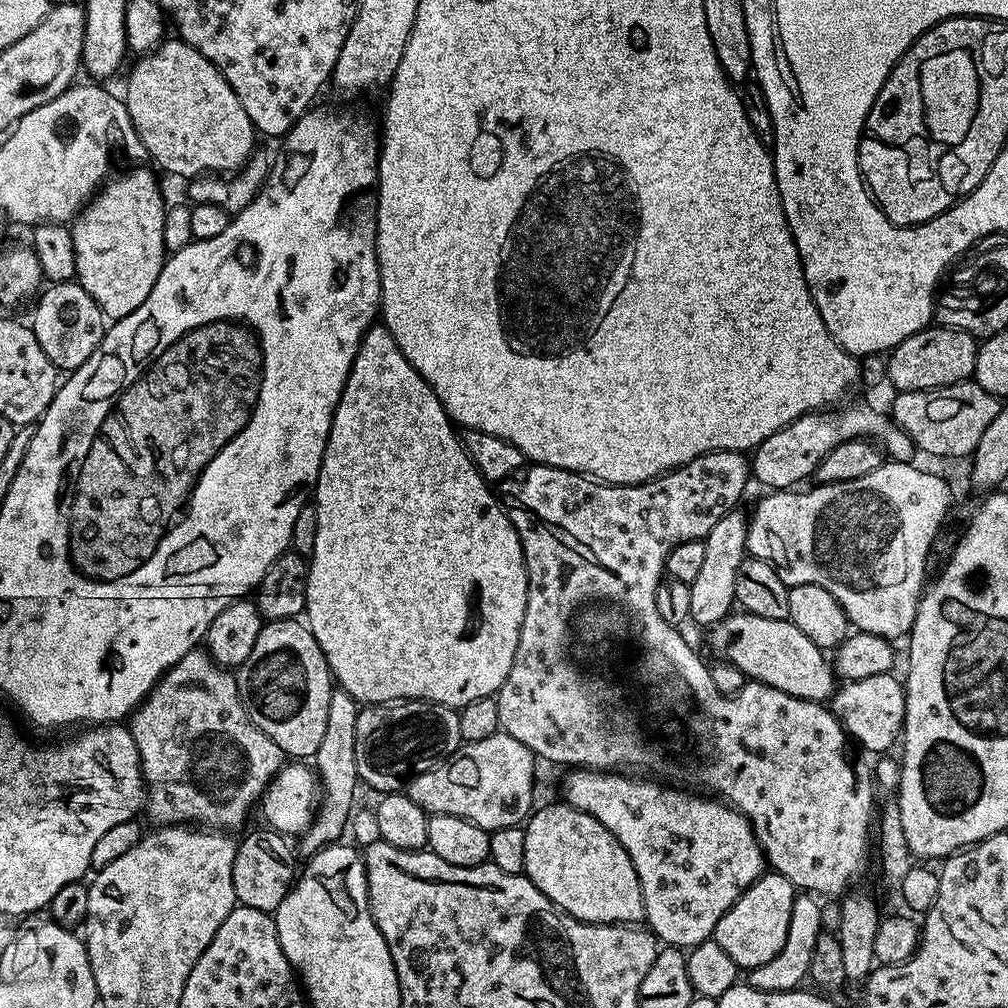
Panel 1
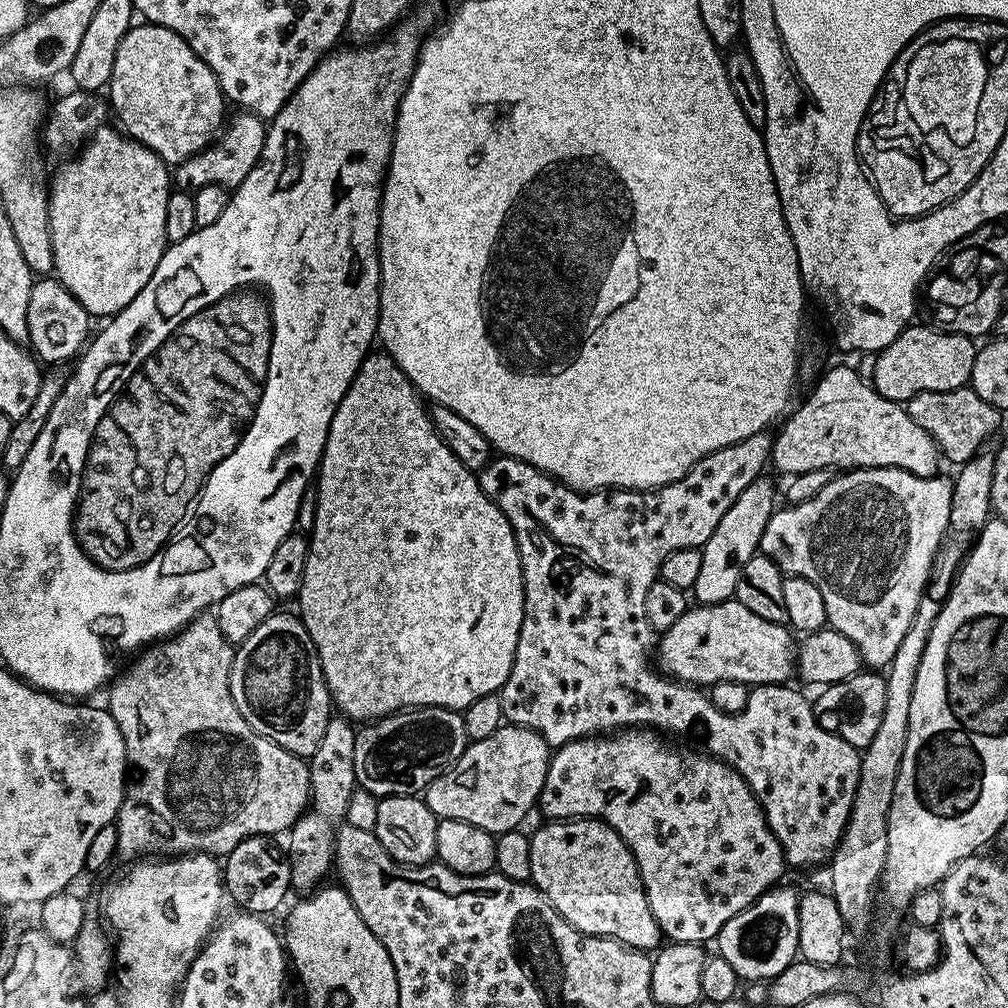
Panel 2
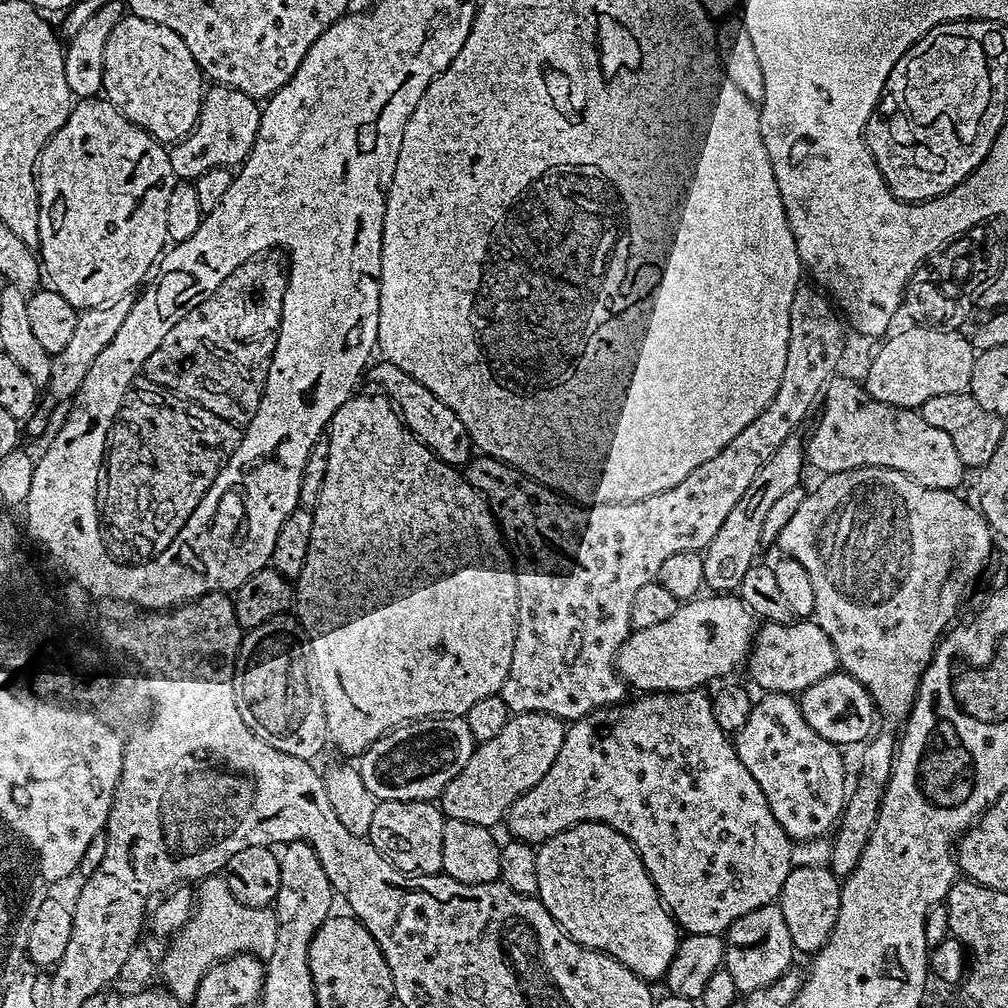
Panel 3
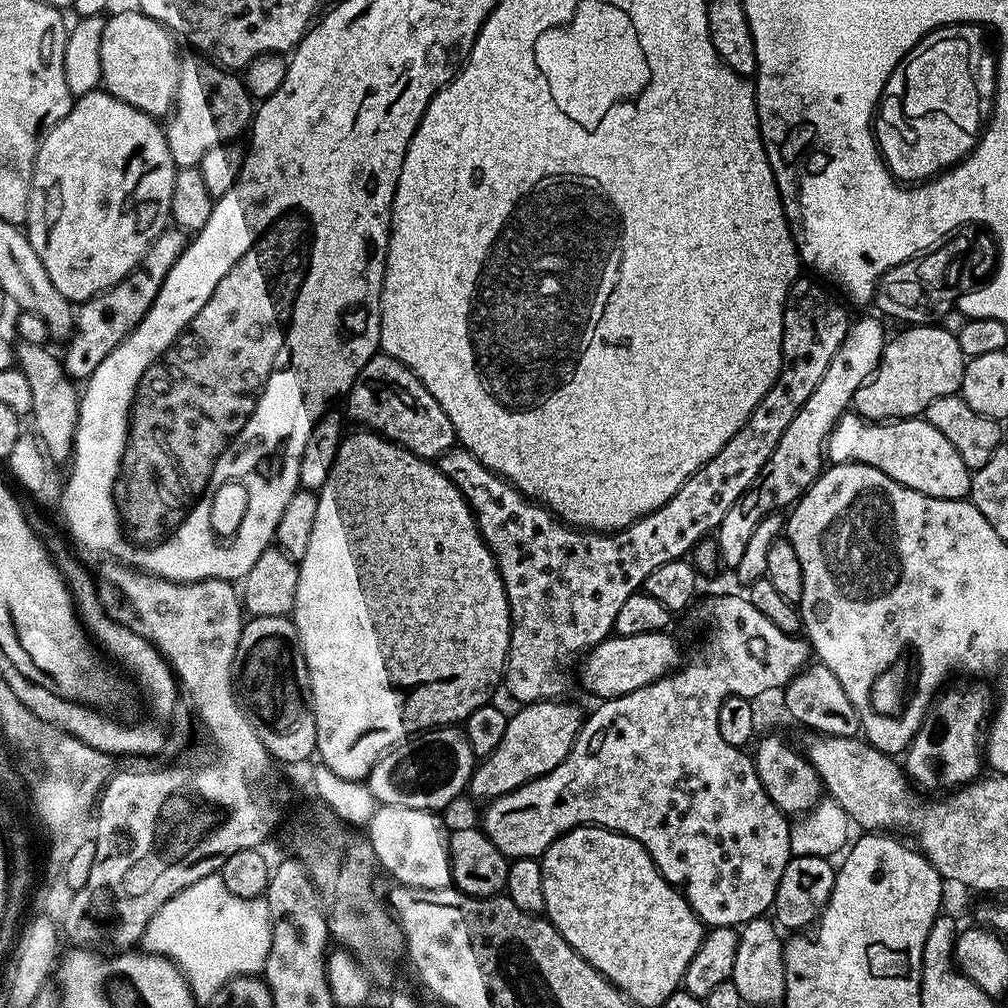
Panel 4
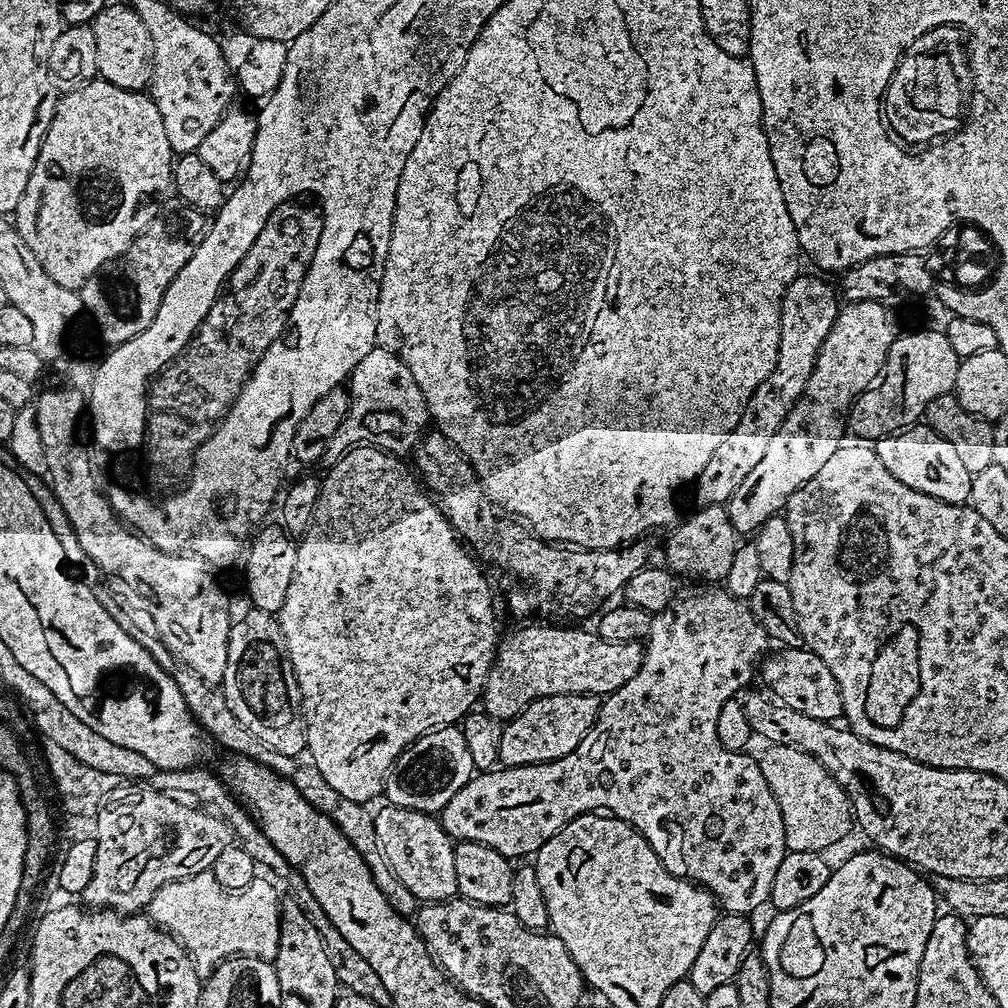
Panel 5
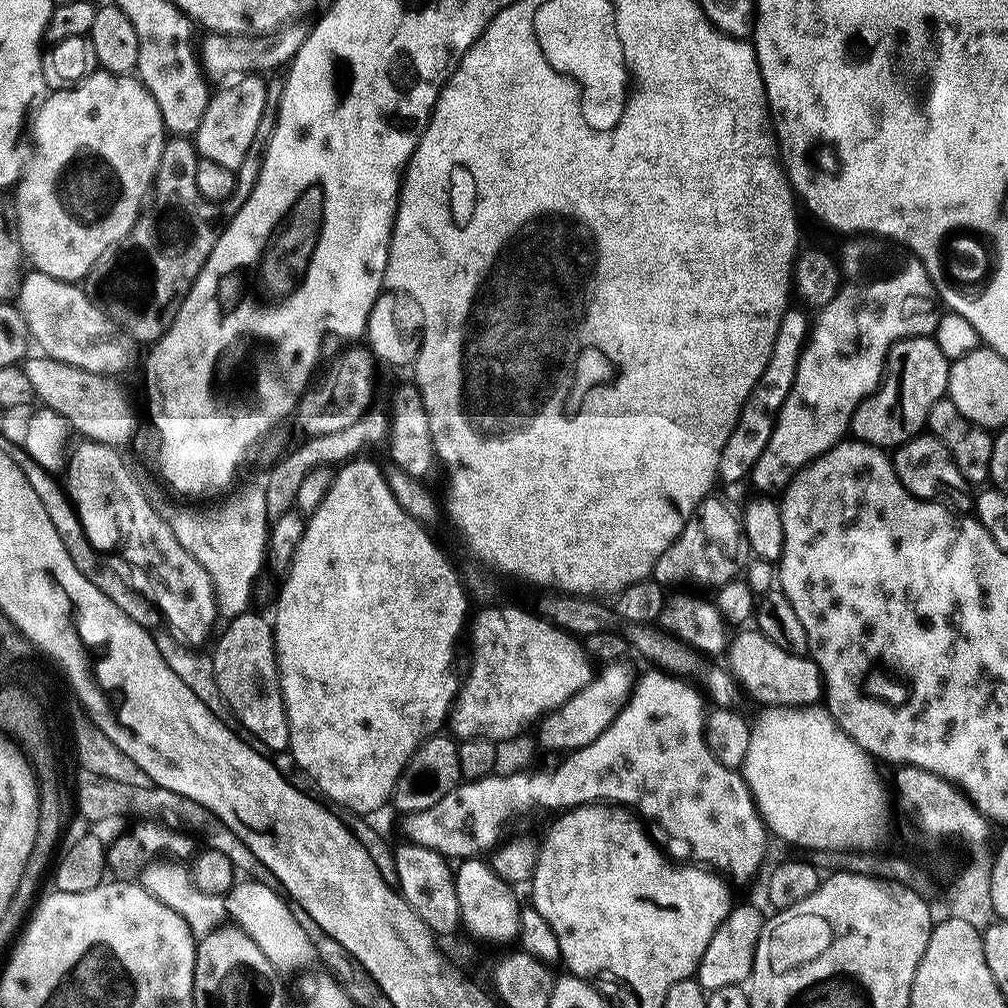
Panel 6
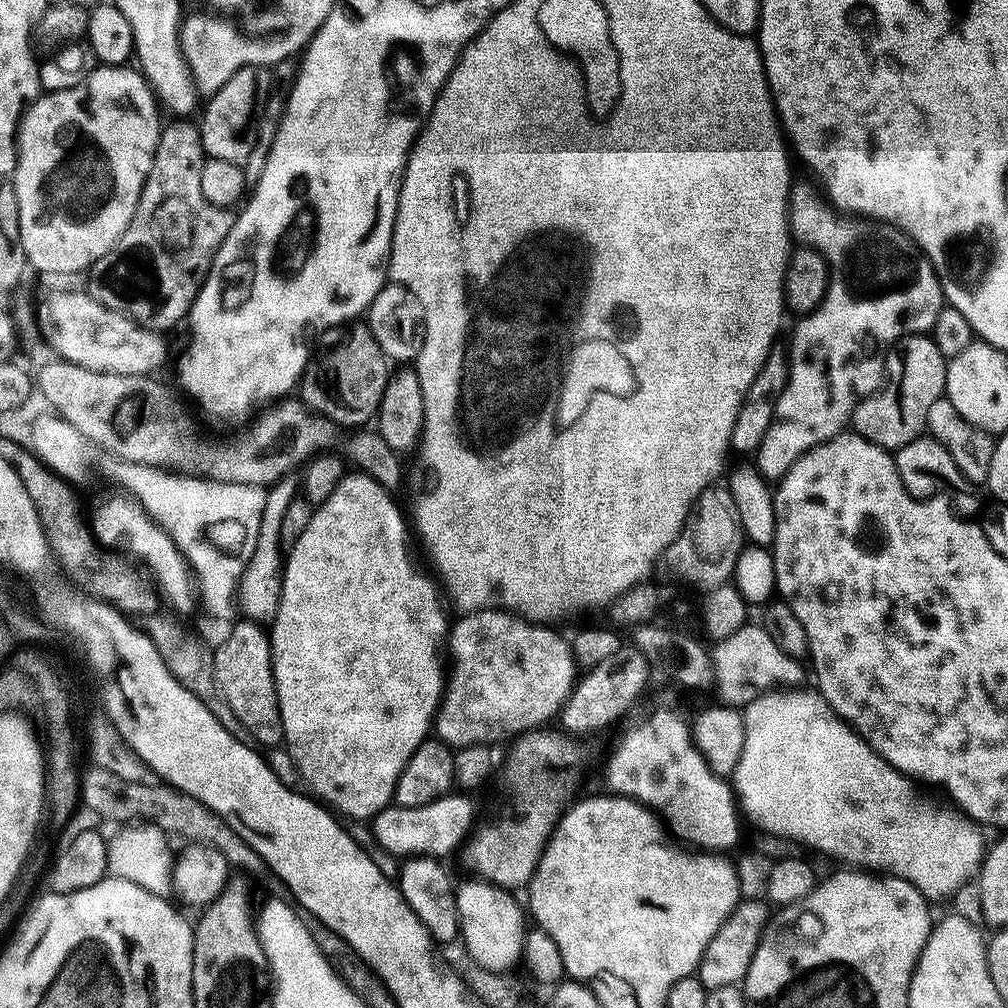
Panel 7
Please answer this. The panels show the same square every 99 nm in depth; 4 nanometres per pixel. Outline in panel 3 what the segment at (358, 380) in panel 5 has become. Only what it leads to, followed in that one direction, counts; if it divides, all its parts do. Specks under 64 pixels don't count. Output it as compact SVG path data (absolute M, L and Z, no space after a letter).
M381 359L379 363L373 363L367 369L367 379L370 378L374 383L381 384L385 388L381 389L398 409L410 431L433 454L439 456L442 462L453 466L467 465L474 455L474 445L462 418L458 418L458 414L454 414L454 410L450 410L450 406L446 406L446 402L442 402L434 393L426 390L426 386L422 382L418 382L413 376L406 374L406 370L394 366L386 359Z

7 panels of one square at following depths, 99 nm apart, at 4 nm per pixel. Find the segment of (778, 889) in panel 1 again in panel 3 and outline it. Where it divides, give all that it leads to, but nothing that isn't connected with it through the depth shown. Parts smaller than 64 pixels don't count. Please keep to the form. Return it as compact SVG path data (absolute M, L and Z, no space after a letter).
M776 902L758 906L758 910L750 910L750 914L742 914L742 918L731 924L726 933L723 967L734 977L734 986L738 986L741 994L770 986L770 982L793 967L792 956L794 949L789 927Z

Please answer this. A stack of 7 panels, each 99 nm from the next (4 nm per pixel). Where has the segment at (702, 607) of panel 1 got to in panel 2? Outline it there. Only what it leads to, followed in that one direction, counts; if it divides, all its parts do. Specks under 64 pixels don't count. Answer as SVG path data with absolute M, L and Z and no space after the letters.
M767 478L750 482L750 486L746 486L746 490L738 494L738 502L734 502L734 506L726 510L722 522L718 522L718 527L714 529L714 534L710 534L710 538L700 549L702 567L698 582L694 582L690 590L697 605L717 604L735 597L738 574L742 574L742 566L746 566L746 562L750 562L750 558L757 555L760 539L766 530L766 522L770 522L777 507L775 504L776 488Z

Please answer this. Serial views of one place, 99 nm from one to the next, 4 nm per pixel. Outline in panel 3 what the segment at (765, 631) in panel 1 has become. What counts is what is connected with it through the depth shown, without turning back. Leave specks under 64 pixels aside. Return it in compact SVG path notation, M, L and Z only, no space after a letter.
M701 594L694 600L681 603L678 614L674 614L674 618L670 618L667 622L662 622L662 626L650 626L647 630L633 630L633 632L626 638L626 642L622 642L622 646L620 647L618 653L618 671L620 673L620 678L624 681L625 685L627 685L629 689L637 688L637 693L640 694L655 694L658 692L694 692L708 686L704 684L710 683L711 680L720 682L725 678L731 677L728 675L730 675L735 668L743 669L751 653L753 643L754 617L752 613L748 611L748 607L745 606L744 601L740 599L739 595Z

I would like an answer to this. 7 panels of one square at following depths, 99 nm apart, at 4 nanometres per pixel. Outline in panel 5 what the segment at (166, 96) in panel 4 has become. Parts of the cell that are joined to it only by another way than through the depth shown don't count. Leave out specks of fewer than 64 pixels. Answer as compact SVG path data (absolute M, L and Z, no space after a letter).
M108 4L105 8L103 5L90 27L94 30L94 54L99 79L109 80L119 88L147 89L150 84L152 43L135 9L124 4Z

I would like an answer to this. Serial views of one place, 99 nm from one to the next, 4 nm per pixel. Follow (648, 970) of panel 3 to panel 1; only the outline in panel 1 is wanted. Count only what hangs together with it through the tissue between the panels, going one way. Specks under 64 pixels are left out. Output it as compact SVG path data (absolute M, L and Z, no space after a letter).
M567 802L548 804L545 808L537 807L523 825L526 834L526 862L523 875L528 877L550 902L554 902L563 912L568 912L576 920L585 920L587 924L630 924L639 925L644 920L644 903L638 874L630 854L590 814L570 807Z

